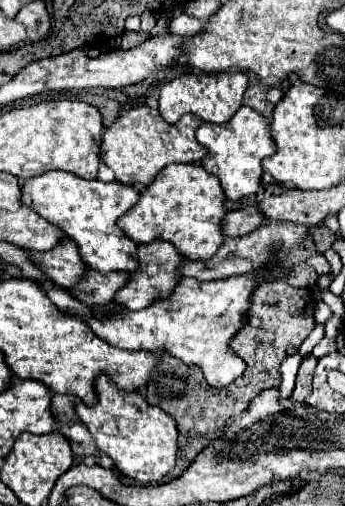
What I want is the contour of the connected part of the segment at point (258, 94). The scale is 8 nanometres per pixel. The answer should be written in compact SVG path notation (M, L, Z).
M253 84L253 86L249 86L245 96L243 96L243 104L251 106L253 110L257 110L263 116L269 118L273 114L275 106L267 100L267 90L269 90L269 86L265 86L265 84Z

